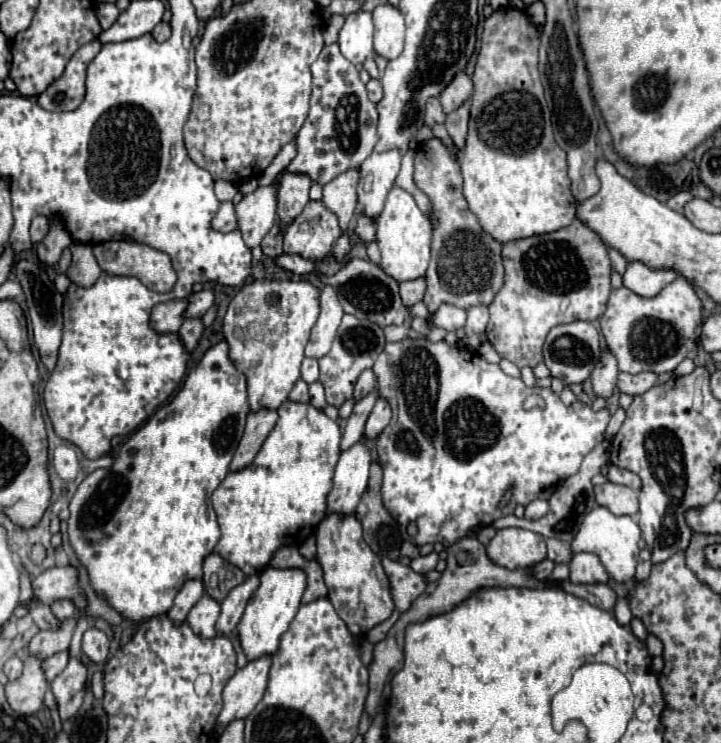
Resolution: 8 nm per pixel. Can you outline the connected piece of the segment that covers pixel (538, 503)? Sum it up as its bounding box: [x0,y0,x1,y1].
[526,499,548,519]

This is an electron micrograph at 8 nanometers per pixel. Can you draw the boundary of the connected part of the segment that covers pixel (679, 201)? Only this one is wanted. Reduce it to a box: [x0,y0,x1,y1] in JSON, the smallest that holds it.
[668,191,692,213]

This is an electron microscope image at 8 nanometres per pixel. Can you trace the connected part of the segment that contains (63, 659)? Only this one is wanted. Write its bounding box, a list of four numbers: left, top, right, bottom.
[42,651,68,683]

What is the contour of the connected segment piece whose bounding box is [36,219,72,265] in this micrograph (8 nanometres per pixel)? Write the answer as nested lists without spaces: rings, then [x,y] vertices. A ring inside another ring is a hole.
[[[52,219],[50,221],[50,231],[46,235],[46,239],[36,247],[36,253],[38,253],[38,259],[46,265],[56,265],[58,259],[60,259],[60,253],[72,243],[70,239],[70,233],[66,231],[66,227],[58,221],[58,219]]]

